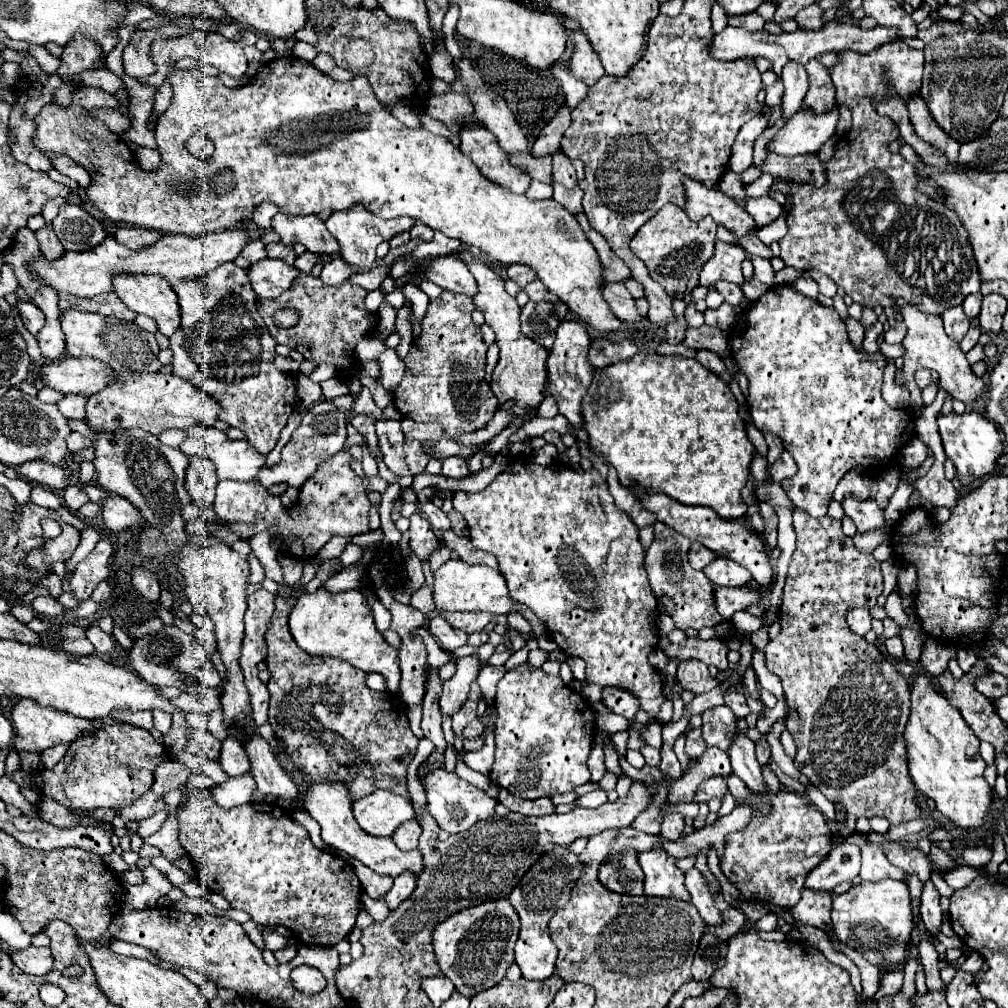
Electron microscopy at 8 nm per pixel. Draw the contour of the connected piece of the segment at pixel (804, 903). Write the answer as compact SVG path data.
M803 888L801 890L801 900L789 910L791 918L795 920L793 930L787 934L789 940L797 938L797 924L809 924L809 926L817 926L825 932L829 932L831 926L831 898L825 892L813 892Z

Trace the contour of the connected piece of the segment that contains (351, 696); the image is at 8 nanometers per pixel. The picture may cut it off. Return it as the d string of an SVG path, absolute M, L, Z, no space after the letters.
M277 596L275 600L275 614L267 626L267 670L271 674L267 688L271 694L271 706L269 706L269 722L273 726L273 732L285 742L287 752L291 756L291 762L297 770L305 772L309 780L341 780L349 786L351 798L359 800L363 796L369 796L373 790L389 790L399 796L409 796L405 788L405 774L407 766L415 756L417 748L417 736L409 728L407 720L407 704L403 700L395 700L391 692L377 692L371 690L365 684L367 674L353 668L351 664L333 658L331 660L319 660L303 652L289 628L287 628L287 616L295 604L295 598L283 598Z

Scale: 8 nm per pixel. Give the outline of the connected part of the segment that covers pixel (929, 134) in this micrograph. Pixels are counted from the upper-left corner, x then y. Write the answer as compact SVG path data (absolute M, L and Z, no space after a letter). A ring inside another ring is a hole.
M923 98L911 100L911 102L907 104L907 110L909 110L909 120L911 120L913 128L915 128L915 134L917 134L921 140L925 140L925 142L929 142L931 146L935 146L937 150L941 150L941 152L947 156L949 162L955 162L957 156L959 156L959 144L957 144L951 136L947 136L947 134L935 124L935 120L931 118L931 114L929 114Z

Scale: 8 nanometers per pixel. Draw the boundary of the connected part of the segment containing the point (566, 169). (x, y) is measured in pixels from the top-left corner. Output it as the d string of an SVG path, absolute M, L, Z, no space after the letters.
M555 152L555 154L553 154L553 178L555 178L559 184L563 184L565 188L577 186L575 168L573 168L571 160L569 160L563 152Z

